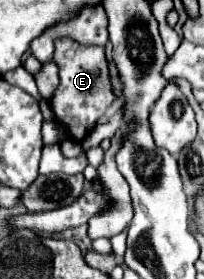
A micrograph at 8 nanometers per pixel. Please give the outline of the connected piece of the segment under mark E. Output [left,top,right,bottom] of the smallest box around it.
[50,40,114,140]

